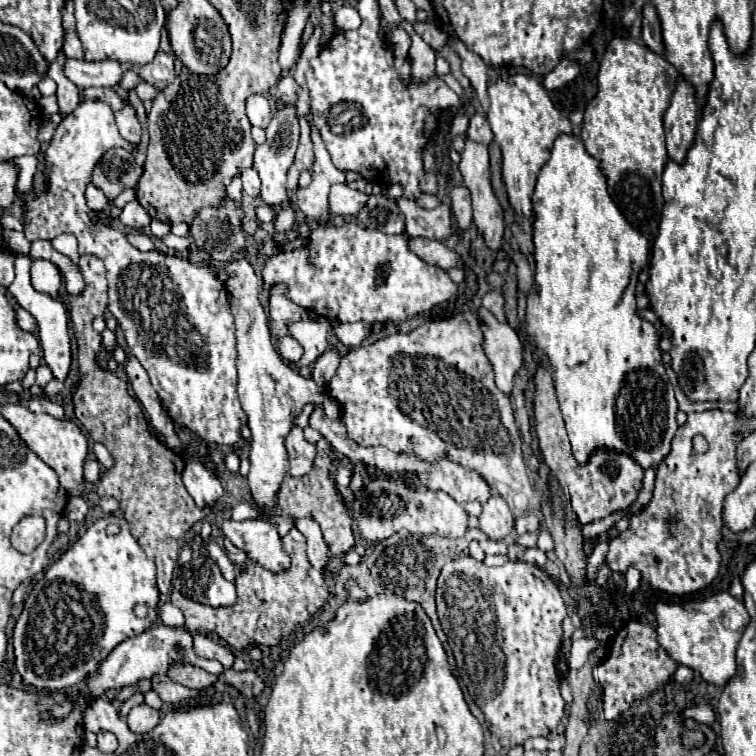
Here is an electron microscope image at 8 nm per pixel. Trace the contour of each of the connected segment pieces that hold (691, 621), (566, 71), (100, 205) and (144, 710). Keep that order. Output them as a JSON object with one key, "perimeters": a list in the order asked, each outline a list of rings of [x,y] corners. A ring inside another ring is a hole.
{"perimeters":[[[[727,592],[713,594],[703,602],[685,604],[655,604],[657,620],[657,642],[667,650],[667,654],[677,662],[695,672],[699,672],[707,682],[715,686],[725,686],[737,672],[735,650],[749,624],[749,614],[741,602],[737,602]]],[[[565,58],[543,78],[543,88],[557,90],[557,88],[569,84],[577,74],[579,74],[579,66],[575,62],[571,62],[569,58]]],[[[93,184],[87,186],[85,196],[87,196],[87,204],[89,204],[91,210],[105,210],[105,206],[109,204],[109,200],[105,198],[105,194],[97,186],[93,186]]],[[[141,704],[141,706],[135,706],[129,716],[127,716],[127,726],[129,730],[133,730],[135,734],[145,734],[149,730],[153,730],[157,724],[159,724],[159,712],[153,710],[151,706],[147,704]]]]}

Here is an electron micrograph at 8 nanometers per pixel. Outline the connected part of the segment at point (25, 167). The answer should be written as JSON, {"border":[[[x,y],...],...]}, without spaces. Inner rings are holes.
{"border":[[[23,156],[23,158],[13,158],[11,164],[17,168],[17,188],[21,192],[29,192],[33,184],[33,174],[37,168],[37,158],[35,156]]]}

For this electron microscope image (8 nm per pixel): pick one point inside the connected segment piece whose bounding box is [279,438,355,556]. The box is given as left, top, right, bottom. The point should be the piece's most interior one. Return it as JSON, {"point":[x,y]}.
{"point":[314,495]}

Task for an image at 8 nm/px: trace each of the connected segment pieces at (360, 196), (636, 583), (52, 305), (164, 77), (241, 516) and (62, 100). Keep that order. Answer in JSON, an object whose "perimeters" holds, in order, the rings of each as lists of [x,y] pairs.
{"perimeters":[[[[336,183],[331,186],[329,206],[333,214],[355,216],[367,202],[367,194],[349,188],[346,183]]],[[[630,567],[625,573],[625,579],[626,579],[625,592],[628,596],[631,596],[640,586],[641,575],[636,568]]],[[[15,258],[15,280],[13,284],[7,288],[9,294],[19,302],[21,308],[25,308],[31,316],[35,316],[37,324],[39,324],[39,344],[41,344],[41,352],[43,352],[43,360],[45,364],[51,368],[53,376],[63,382],[69,374],[69,366],[71,366],[71,340],[69,340],[69,314],[67,314],[67,306],[59,300],[59,298],[51,298],[47,294],[37,292],[31,286],[29,280],[29,268],[31,268],[31,258]]],[[[157,52],[153,62],[145,66],[129,66],[133,72],[137,72],[145,82],[153,84],[157,90],[163,90],[167,84],[175,80],[174,68],[175,56],[165,52]]],[[[241,502],[232,509],[231,519],[241,521],[247,520],[247,518],[257,518],[257,508],[251,502]]],[[[55,78],[55,82],[57,82],[59,114],[53,116],[53,122],[59,124],[67,114],[71,114],[75,110],[75,106],[79,104],[79,94],[77,94],[77,86],[71,84],[67,78]]]]}

